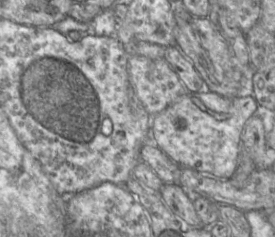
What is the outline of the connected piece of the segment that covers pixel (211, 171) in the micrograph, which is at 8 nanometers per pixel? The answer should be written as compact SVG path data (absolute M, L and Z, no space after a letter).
M203 90L185 92L151 118L151 140L180 167L188 167L218 179L233 176L241 150L241 135L246 122L257 114L258 103L252 94L225 98Z

